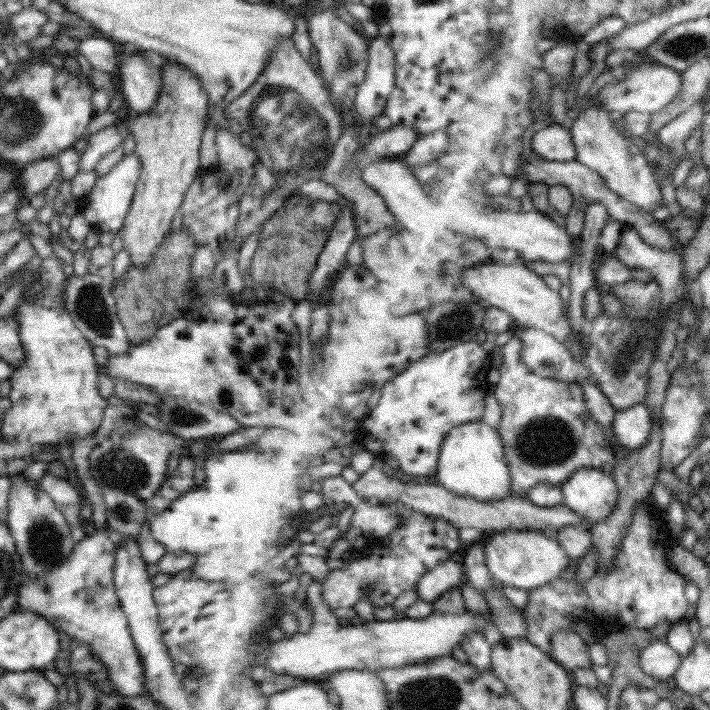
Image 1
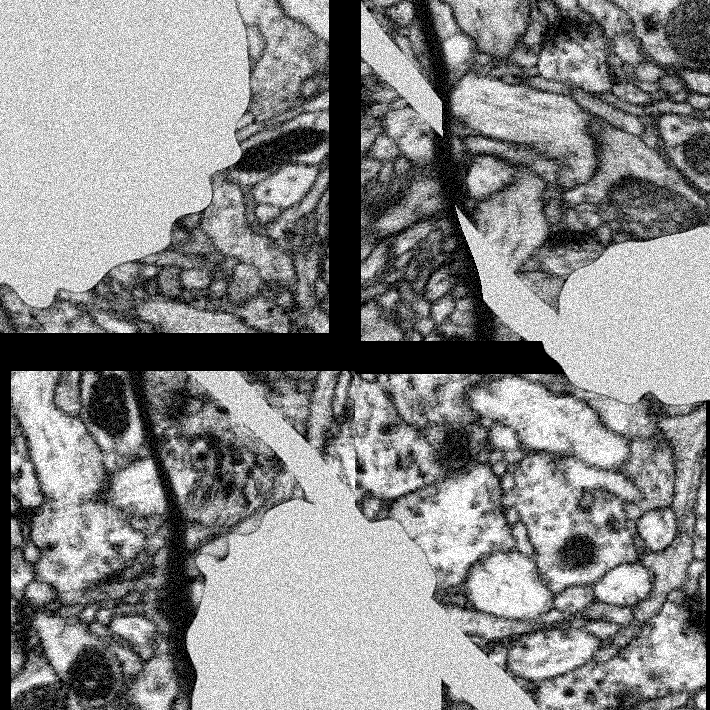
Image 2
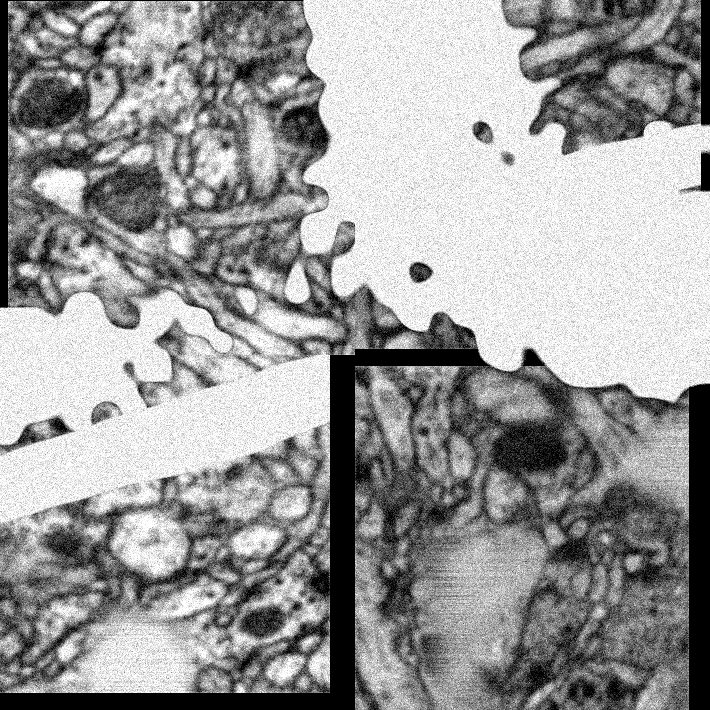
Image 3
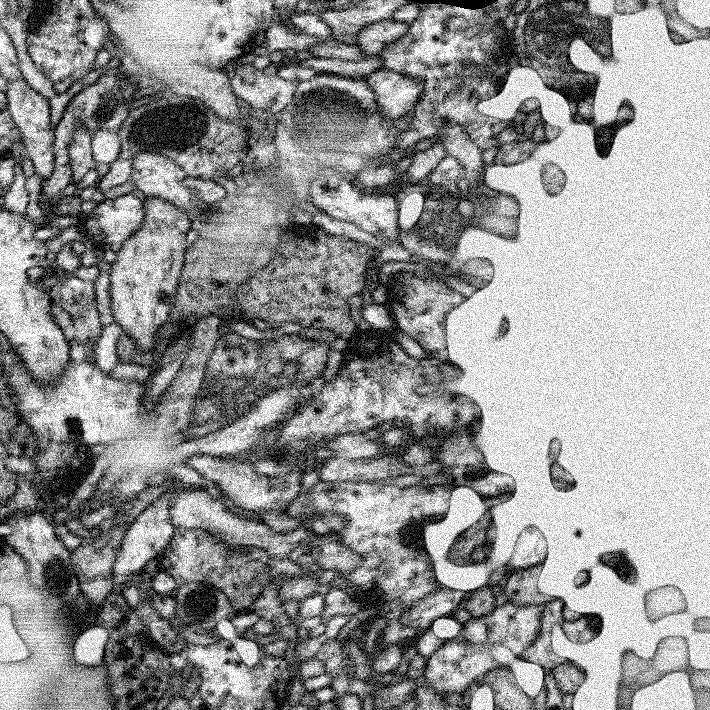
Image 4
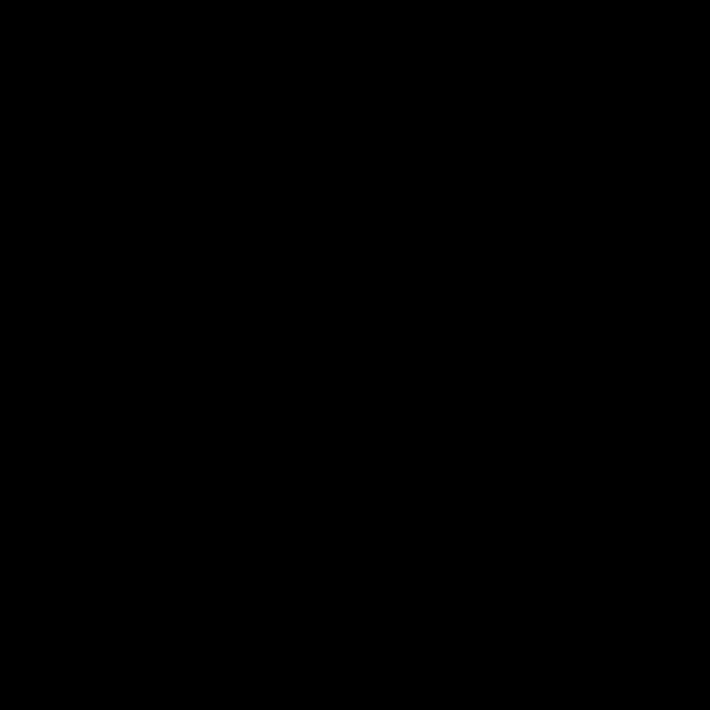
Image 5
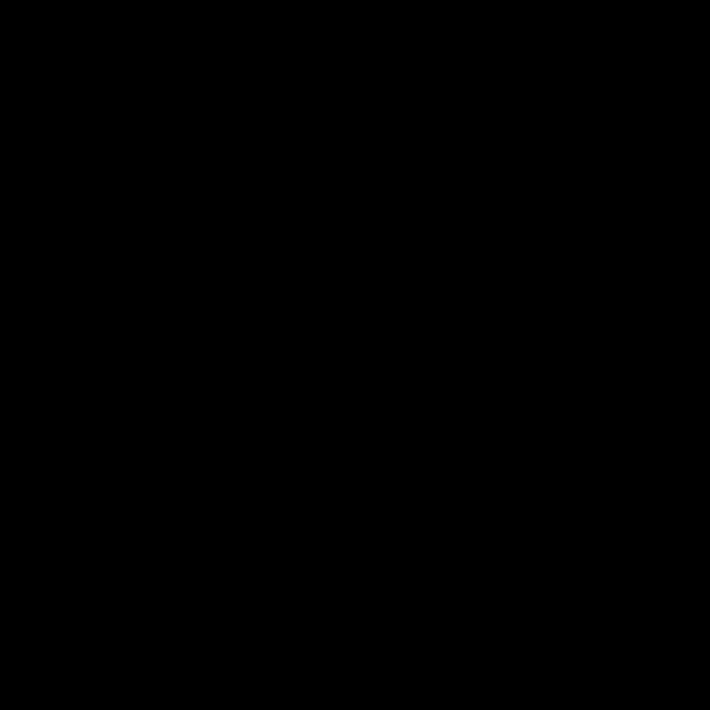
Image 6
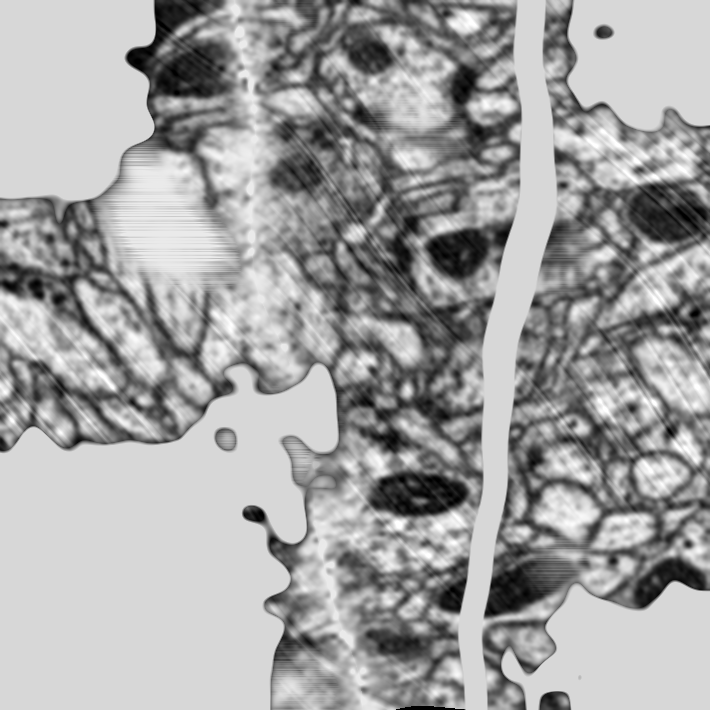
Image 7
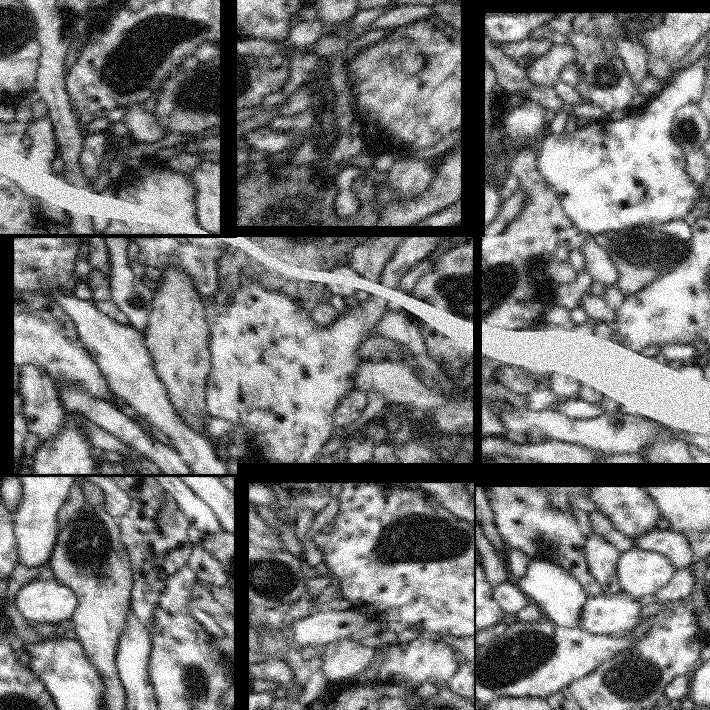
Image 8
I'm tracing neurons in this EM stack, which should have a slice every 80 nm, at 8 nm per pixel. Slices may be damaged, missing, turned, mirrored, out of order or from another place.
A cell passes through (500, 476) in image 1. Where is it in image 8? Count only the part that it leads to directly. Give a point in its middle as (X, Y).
(559, 596)

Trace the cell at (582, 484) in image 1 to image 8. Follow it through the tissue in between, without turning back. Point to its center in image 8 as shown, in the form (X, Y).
(641, 573)

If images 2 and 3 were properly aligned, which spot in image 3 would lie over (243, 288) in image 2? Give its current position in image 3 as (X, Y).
(279, 268)

